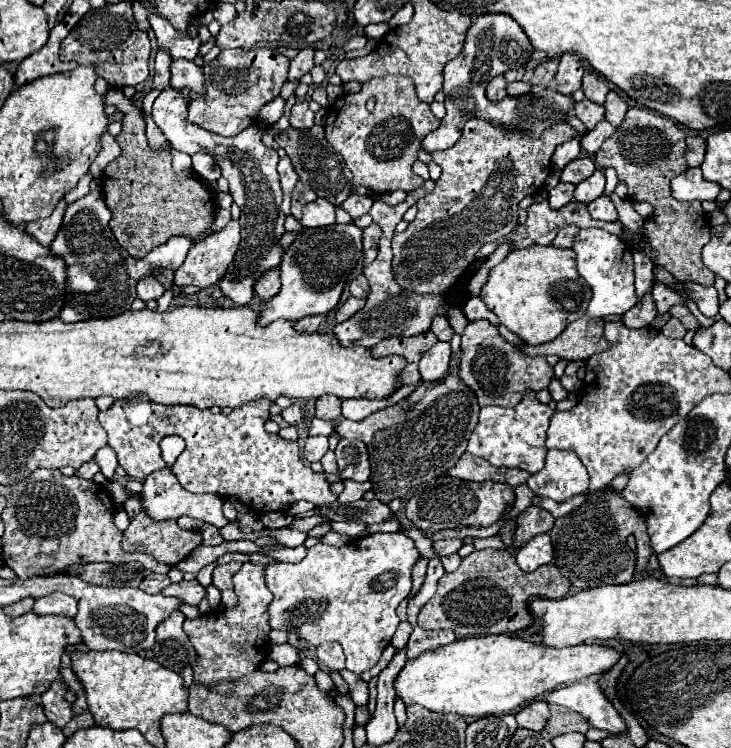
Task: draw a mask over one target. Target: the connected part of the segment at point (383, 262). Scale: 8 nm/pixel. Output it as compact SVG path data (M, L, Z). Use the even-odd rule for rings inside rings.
M426 180L422 188L416 189L414 192L410 192L406 196L406 200L398 206L386 206L380 198L374 200L374 206L370 210L370 216L374 218L374 222L382 228L382 238L380 238L380 248L378 248L378 256L372 264L368 264L364 268L364 276L368 278L370 282L370 292L366 296L366 306L362 310L358 310L358 314L354 314L352 318L348 318L346 322L342 324L336 324L334 326L334 336L340 340L340 346L344 348L372 348L376 346L380 340L384 338L390 338L390 336L414 336L414 334L420 334L420 332L426 332L430 330L430 322L432 322L432 316L436 314L444 314L444 306L454 302L454 304L460 304L458 302L458 294L462 292L462 286L466 284L466 278L460 280L452 290L448 290L446 294L442 296L432 296L432 294L426 294L426 296L420 296L420 294L408 294L408 290L404 292L404 288L400 288L400 284L394 280L392 276L392 248L390 248L390 240L394 236L394 228L396 224L402 220L404 212L410 208L410 206L416 204L416 202L425 195L426 192L430 192L434 188L435 182L432 180Z

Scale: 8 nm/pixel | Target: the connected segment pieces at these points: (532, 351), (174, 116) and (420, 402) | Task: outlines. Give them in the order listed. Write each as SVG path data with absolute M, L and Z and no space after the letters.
M584 316L580 320L570 322L564 334L560 334L560 338L538 346L522 344L518 346L518 350L528 356L558 356L566 362L588 360L592 354L598 354L608 348L602 324L604 320L600 318Z
M164 90L154 102L152 108L152 120L162 130L162 134L168 138L170 146L184 152L184 154L196 154L206 152L210 154L218 166L224 170L224 178L230 182L230 194L234 202L242 208L240 216L240 228L242 228L242 240L236 252L236 272L226 274L220 280L220 290L224 296L228 296L234 304L246 306L250 298L254 296L254 280L270 268L276 268L280 264L280 258L284 254L282 248L276 248L276 240L284 234L284 212L280 210L282 204L282 188L276 172L278 154L272 148L266 148L260 138L260 126L248 126L236 136L220 136L214 132L204 130L202 126L188 120L188 106L184 102L184 94L176 94L176 90Z
M452 366L442 380L422 382L410 396L394 406L378 410L360 422L338 418L336 434L362 440L368 446L372 464L372 490L380 502L406 498L406 494L422 482L438 478L456 466L466 450L466 442L478 422L478 400Z

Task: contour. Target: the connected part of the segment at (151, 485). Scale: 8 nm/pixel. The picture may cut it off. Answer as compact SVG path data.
M170 468L158 470L158 472L144 478L140 500L142 500L142 510L156 522L176 520L180 516L190 516L190 518L200 518L208 524L214 524L216 528L224 528L226 524L230 524L230 520L222 514L222 502L224 500L218 494L192 494L192 492L184 490L180 486L180 482L176 482L176 476L172 474Z

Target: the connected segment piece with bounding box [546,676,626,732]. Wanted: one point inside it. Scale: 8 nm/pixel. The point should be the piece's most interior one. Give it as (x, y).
(585, 697)

